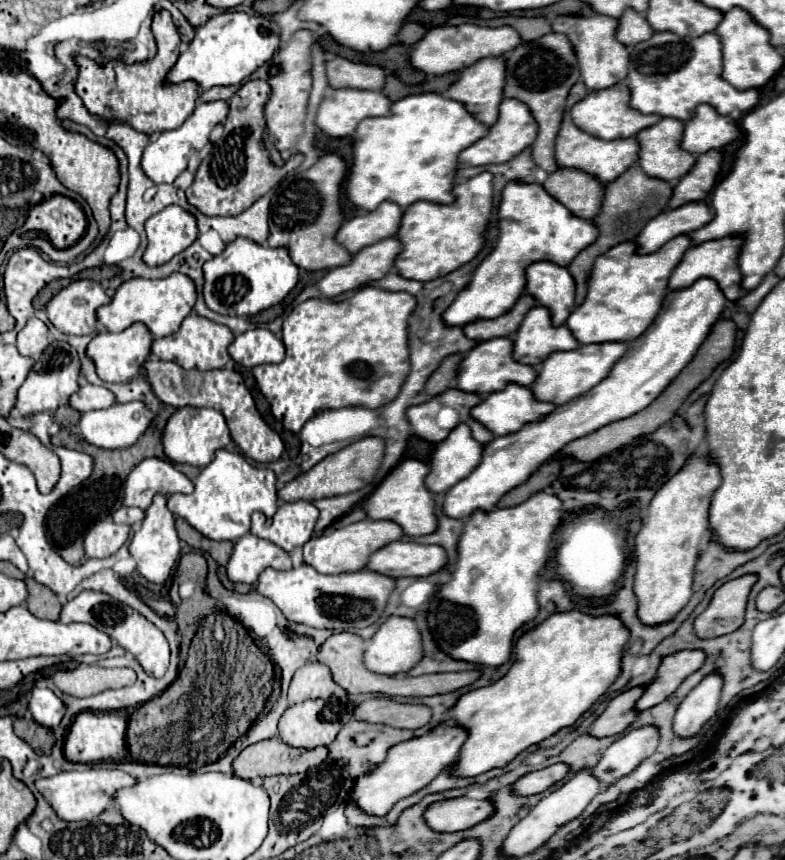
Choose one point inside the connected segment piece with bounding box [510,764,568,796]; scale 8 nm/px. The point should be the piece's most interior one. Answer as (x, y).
(534, 782)

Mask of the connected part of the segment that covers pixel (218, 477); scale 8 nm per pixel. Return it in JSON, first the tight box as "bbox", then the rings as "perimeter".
{"bbox":[168,450,278,540],"perimeter":[[[218,450],[214,460],[200,472],[194,480],[192,494],[172,494],[168,496],[168,510],[174,516],[184,518],[192,528],[212,540],[238,540],[246,532],[250,532],[250,516],[252,512],[262,512],[272,520],[278,508],[276,494],[276,476],[270,468],[252,466],[242,454]]]}

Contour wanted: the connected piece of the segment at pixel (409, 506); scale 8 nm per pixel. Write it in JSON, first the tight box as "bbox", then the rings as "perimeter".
{"bbox":[364,460,436,536],"perimeter":[[[402,460],[386,480],[364,500],[364,510],[370,520],[392,520],[396,522],[406,536],[424,536],[436,530],[434,500],[432,494],[424,488],[424,476],[428,466],[420,460]]]}

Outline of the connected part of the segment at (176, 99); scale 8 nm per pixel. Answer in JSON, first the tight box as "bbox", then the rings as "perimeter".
{"bbox":[74,10,200,136],"perimeter":[[[158,10],[154,14],[152,34],[156,38],[158,52],[152,60],[140,64],[124,64],[120,60],[98,64],[86,56],[74,56],[74,62],[78,66],[74,92],[82,98],[84,108],[106,122],[128,124],[130,128],[148,136],[154,132],[168,132],[172,128],[180,128],[180,124],[184,124],[184,120],[192,114],[200,96],[200,90],[194,82],[164,86],[168,70],[176,64],[180,56],[180,34],[172,24],[172,16],[168,10]]]}

